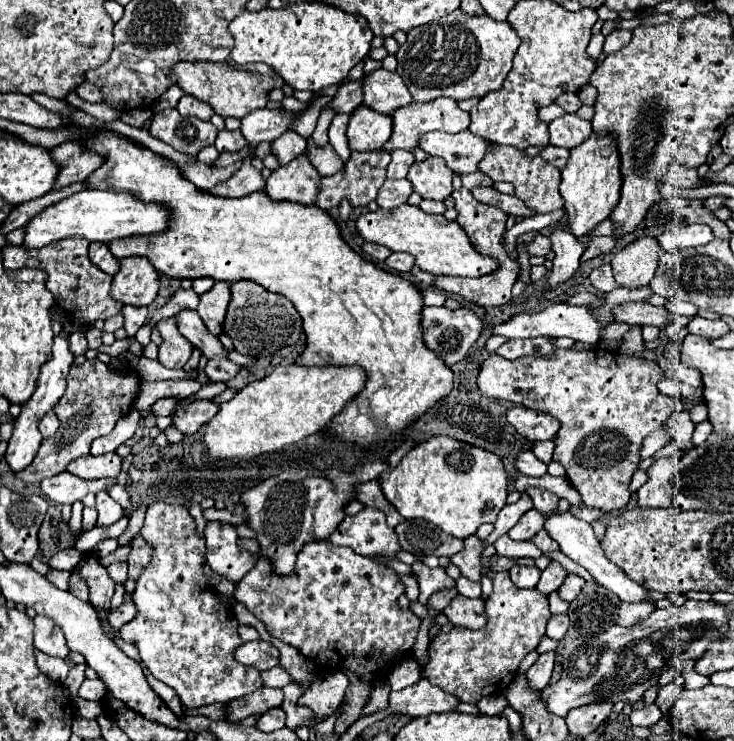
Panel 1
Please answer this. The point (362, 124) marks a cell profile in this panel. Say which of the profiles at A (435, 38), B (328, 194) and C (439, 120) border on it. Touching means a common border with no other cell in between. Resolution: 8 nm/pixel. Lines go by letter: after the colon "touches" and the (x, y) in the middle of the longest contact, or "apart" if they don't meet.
A: apart
B: touches (366, 151)
C: touches (391, 133)

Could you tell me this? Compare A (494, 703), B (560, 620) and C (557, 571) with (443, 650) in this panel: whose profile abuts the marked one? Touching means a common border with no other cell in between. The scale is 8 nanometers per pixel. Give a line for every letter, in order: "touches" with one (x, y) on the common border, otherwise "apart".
A: touches (489, 695)
B: touches (546, 624)
C: touches (542, 592)

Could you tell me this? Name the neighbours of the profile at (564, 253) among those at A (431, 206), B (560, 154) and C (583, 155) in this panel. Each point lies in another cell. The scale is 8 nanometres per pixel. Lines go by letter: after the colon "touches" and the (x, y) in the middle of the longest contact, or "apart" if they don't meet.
A: apart
B: apart
C: touches (575, 237)

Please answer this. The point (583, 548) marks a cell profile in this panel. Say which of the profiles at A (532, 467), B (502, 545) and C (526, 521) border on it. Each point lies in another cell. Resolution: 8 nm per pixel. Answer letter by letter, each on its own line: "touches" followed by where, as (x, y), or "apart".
A: apart
B: apart
C: touches (542, 521)

